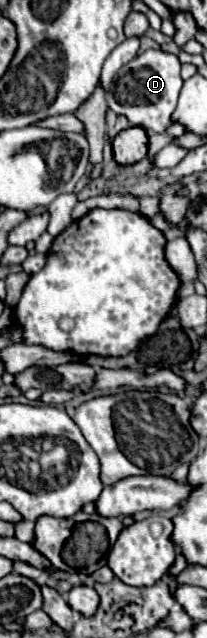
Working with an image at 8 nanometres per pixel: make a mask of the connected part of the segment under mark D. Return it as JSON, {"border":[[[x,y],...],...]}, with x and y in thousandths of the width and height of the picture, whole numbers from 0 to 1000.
{"border":[[[715,77],[657,86],[647,96],[580,105],[551,124],[551,136],[541,143],[522,143],[512,155],[522,168],[551,177],[609,180],[628,187],[628,196],[676,196],[696,202],[792,208],[792,202],[831,196],[821,177],[841,174],[870,139],[879,139],[879,121],[870,121],[860,89],[783,77]]]}

